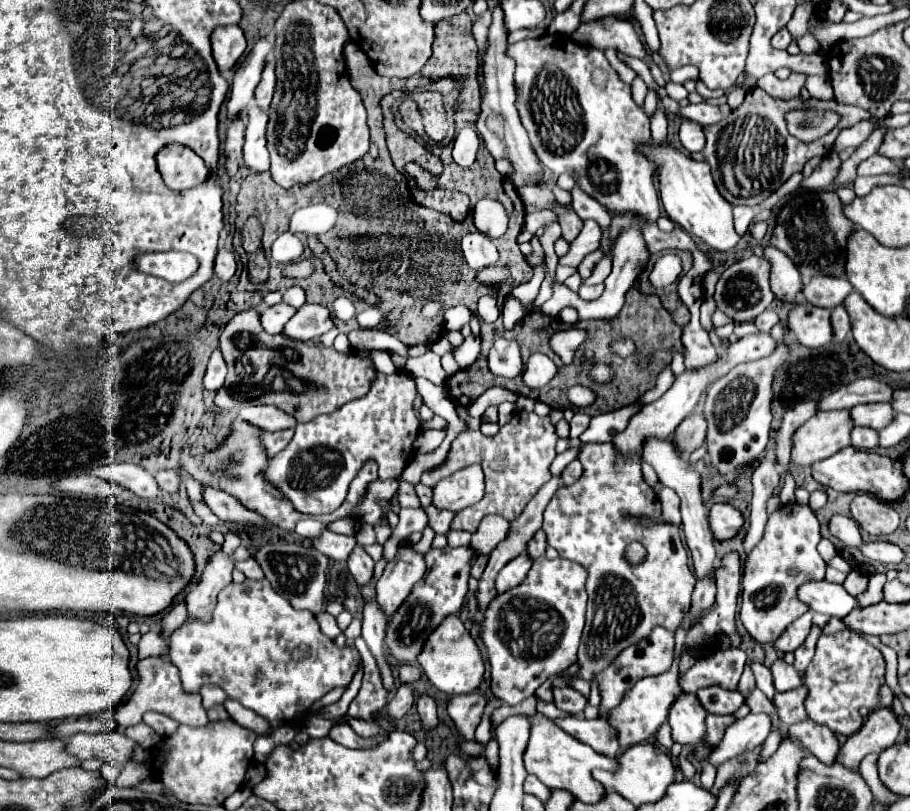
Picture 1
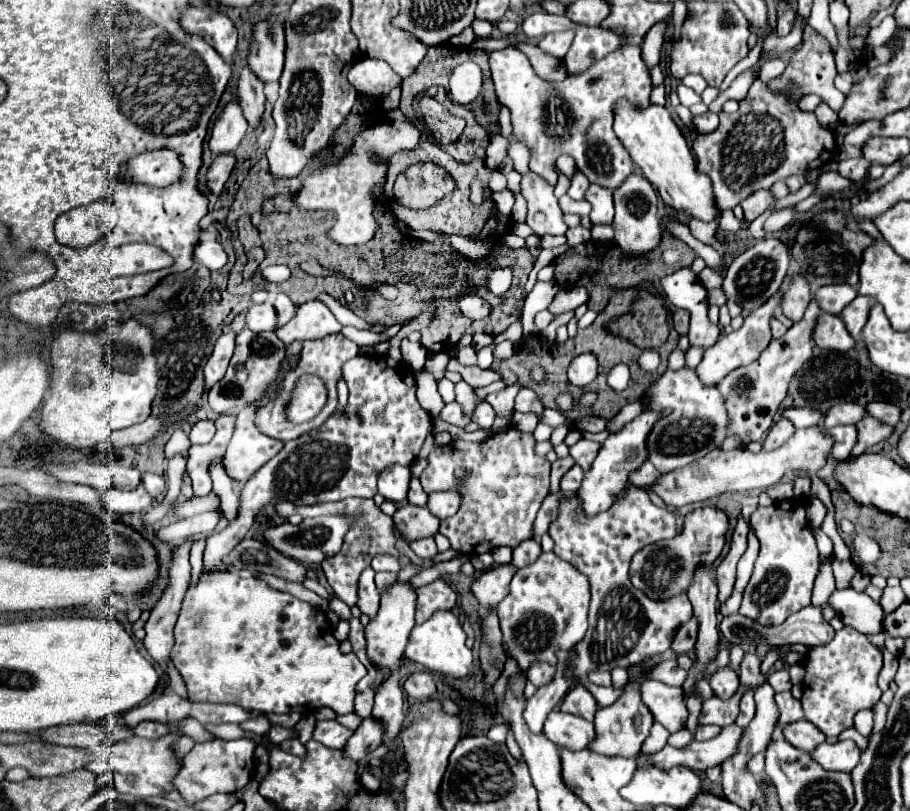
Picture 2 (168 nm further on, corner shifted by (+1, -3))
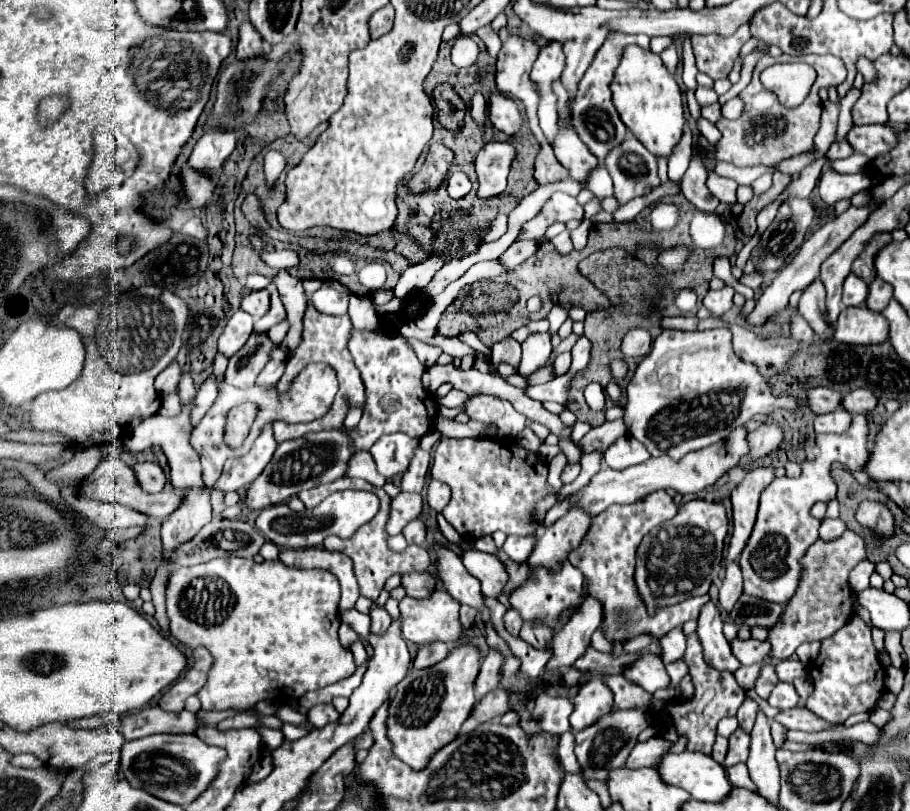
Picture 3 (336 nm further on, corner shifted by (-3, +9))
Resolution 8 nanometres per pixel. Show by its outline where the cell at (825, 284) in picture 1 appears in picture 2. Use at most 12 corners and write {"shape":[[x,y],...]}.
{"shape":[[848,284],[820,286],[814,298],[822,312],[840,314],[858,296]]}

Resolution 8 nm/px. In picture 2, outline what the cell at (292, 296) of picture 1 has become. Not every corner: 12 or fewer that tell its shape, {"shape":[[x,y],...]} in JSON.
{"shape":[[276,296],[274,308],[278,312],[278,326],[296,312],[292,298]]}

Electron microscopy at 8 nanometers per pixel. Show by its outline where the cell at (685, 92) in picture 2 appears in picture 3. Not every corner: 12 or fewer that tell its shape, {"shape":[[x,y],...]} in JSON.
{"shape":[[696,88],[700,106],[714,104],[718,94],[712,88]]}

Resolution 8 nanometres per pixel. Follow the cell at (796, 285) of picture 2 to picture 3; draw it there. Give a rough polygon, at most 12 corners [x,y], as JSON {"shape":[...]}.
{"shape":[[820,280],[802,292],[798,310],[822,342],[826,322],[826,290]]}

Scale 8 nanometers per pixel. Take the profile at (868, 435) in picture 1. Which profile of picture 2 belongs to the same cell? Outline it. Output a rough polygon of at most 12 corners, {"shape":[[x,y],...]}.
{"shape":[[836,426],[826,430],[836,440],[832,456],[850,456],[858,442],[856,426]]}

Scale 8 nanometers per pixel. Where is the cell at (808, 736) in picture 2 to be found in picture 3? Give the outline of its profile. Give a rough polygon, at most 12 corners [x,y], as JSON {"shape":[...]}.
{"shape":[[782,710],[774,718],[786,730],[820,732],[832,724],[810,710]]}

